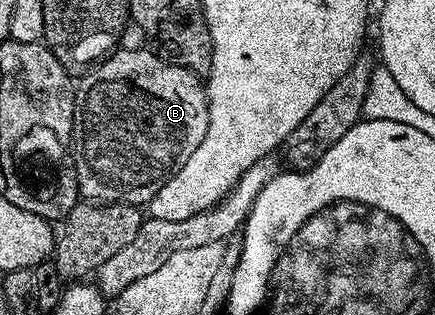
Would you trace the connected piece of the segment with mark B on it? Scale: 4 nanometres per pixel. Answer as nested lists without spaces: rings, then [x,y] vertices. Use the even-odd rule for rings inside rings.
[[[122,49],[100,60],[87,71],[92,73],[77,81],[75,122],[71,128],[73,168],[80,194],[88,202],[143,207],[146,201],[166,190],[168,179],[181,171],[181,167],[189,163],[189,155],[201,147],[209,127],[207,90],[200,74],[190,73],[185,67],[164,59],[158,52]]]

